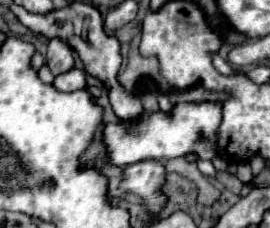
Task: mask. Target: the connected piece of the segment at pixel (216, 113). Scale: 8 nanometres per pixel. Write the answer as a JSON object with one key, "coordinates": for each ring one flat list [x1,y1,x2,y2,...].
{"coordinates":[[178,102,172,112,144,112,138,120,116,120,102,128,108,164,130,166,142,160,170,160,196,154,200,160,216,156,216,136,222,120,222,102]]}

